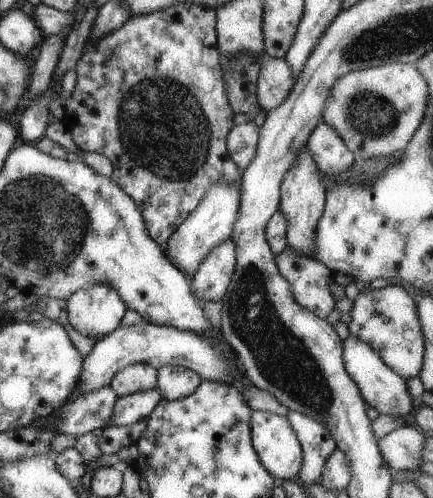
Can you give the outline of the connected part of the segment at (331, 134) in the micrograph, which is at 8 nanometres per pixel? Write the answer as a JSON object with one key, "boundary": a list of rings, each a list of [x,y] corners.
{"boundary":[[[322,120],[308,135],[306,150],[312,156],[321,176],[326,178],[338,176],[353,164],[353,155],[350,150],[338,138],[334,128],[330,128]]]}

